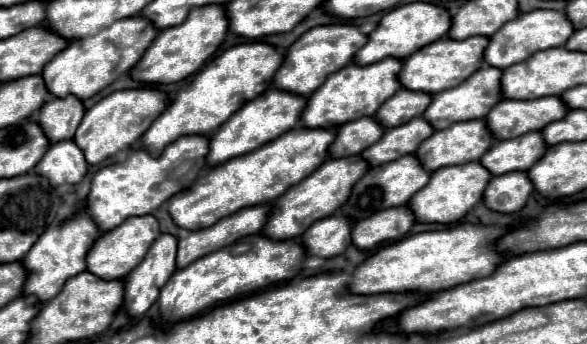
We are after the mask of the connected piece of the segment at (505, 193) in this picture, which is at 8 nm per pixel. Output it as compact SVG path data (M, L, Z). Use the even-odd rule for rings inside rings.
M504 174L504 178L490 178L482 200L484 204L502 214L518 212L532 192L532 184L526 174Z

